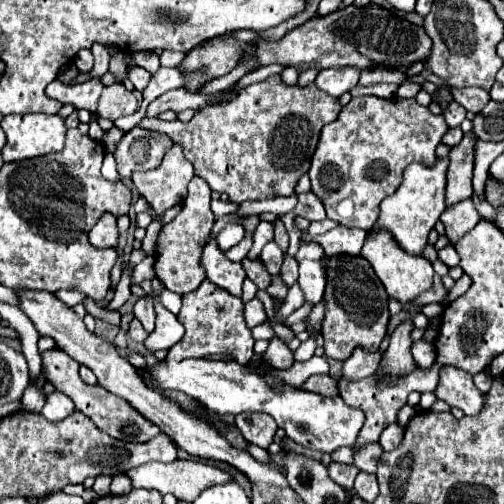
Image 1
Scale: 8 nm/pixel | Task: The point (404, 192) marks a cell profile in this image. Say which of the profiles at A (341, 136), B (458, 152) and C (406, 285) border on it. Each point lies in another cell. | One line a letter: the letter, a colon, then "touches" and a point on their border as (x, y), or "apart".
A: touches (399, 186)
B: touches (446, 181)
C: touches (396, 241)

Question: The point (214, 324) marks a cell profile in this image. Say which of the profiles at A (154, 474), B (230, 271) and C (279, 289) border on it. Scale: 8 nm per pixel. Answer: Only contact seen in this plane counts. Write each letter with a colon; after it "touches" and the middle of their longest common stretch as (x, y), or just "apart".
A: apart
B: touches (222, 288)
C: apart

